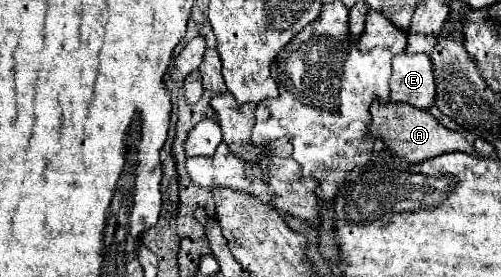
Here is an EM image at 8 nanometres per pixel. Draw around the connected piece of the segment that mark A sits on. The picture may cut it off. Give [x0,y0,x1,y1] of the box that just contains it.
[367,100,475,164]

